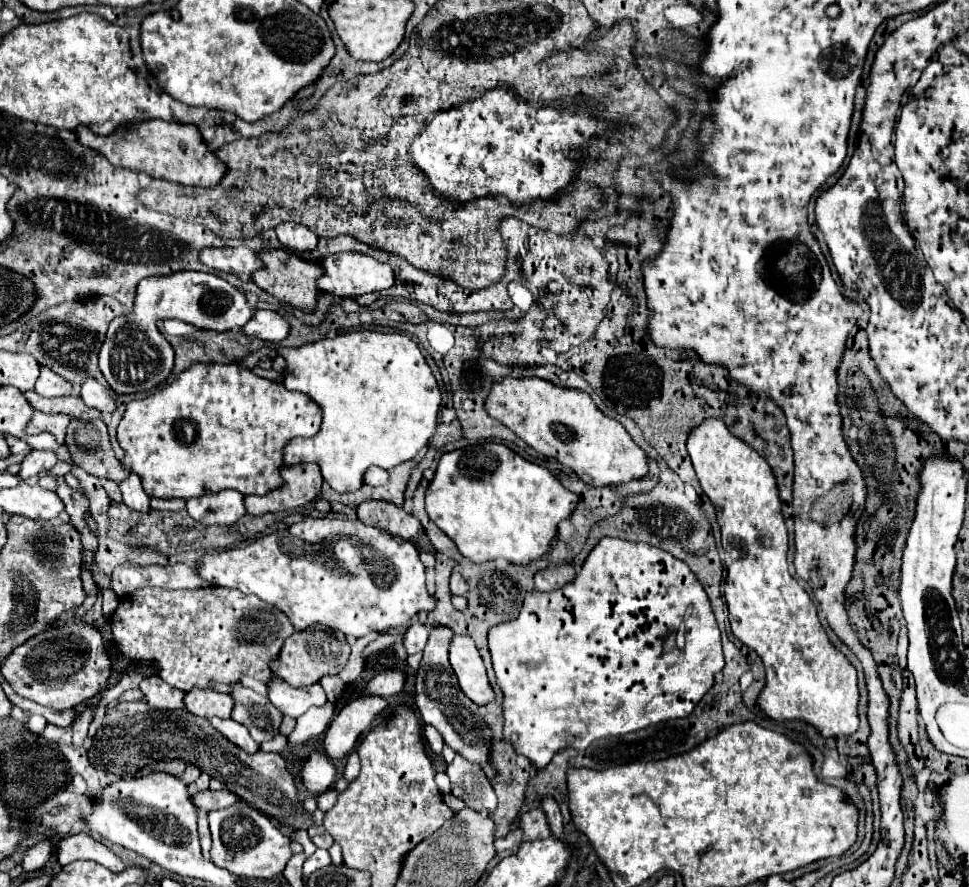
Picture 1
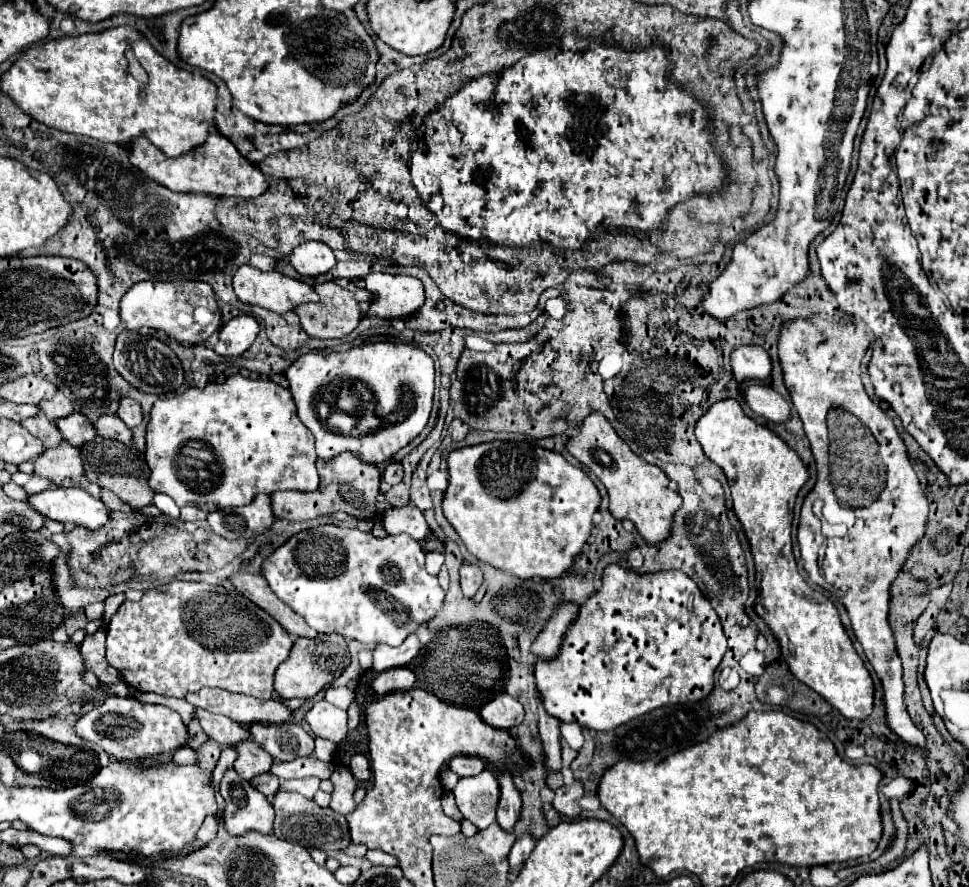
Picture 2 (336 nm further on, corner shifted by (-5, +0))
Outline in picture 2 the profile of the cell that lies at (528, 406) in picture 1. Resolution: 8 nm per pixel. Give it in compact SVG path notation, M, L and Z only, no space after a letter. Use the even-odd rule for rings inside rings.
M592 411L576 435L572 435L566 443L566 451L574 455L582 465L586 465L606 487L610 497L610 513L616 519L632 519L636 531L648 541L664 541L668 537L668 529L672 523L672 515L680 507L680 495L676 491L666 489L666 475L660 467L650 465L642 457L638 457L612 429L608 419L600 411Z

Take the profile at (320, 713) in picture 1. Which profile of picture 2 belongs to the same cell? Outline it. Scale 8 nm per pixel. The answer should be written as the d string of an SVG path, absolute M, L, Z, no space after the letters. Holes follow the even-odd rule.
M302 777L302 779L288 779L288 781L284 781L280 785L280 789L304 793L308 799L312 799L314 793L318 791L318 785L320 785L320 777Z

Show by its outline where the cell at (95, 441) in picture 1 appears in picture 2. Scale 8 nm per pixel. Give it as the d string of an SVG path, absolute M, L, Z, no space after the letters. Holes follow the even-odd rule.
M96 435L96 439L92 439L80 447L80 459L82 459L84 475L88 477L88 481L92 481L104 489L110 489L124 503L132 505L134 509L140 509L140 507L146 507L152 503L154 491L148 485L148 465L144 461L144 453L140 449L136 449L134 445L124 445L120 441L112 441L112 439L104 439L104 437Z

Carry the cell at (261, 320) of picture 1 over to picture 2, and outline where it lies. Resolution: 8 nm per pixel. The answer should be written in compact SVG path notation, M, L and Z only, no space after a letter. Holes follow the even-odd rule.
M238 315L220 329L214 351L224 357L238 357L254 343L258 331L260 325L252 315Z

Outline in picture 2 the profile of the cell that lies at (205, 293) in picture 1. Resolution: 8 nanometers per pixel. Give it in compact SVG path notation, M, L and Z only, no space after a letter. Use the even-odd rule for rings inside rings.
M140 281L122 297L120 319L124 329L164 329L178 343L202 343L222 325L212 285L202 281Z

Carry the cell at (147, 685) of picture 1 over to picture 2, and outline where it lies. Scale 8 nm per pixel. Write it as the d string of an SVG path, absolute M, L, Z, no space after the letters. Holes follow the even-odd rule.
M196 709L194 715L200 721L200 727L206 731L206 735L210 735L220 745L236 745L250 737L250 733L244 727L240 727L236 721L224 715L214 715L204 709Z

